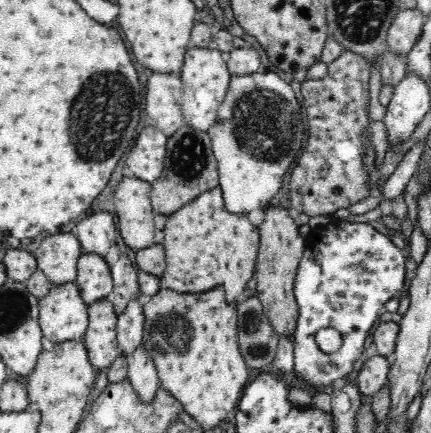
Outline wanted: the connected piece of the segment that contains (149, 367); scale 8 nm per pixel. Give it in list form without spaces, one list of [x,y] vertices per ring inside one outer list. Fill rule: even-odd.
[[[140,345],[130,357],[127,357],[127,362],[127,380],[142,403],[152,403],[159,385],[159,375],[153,359]]]

